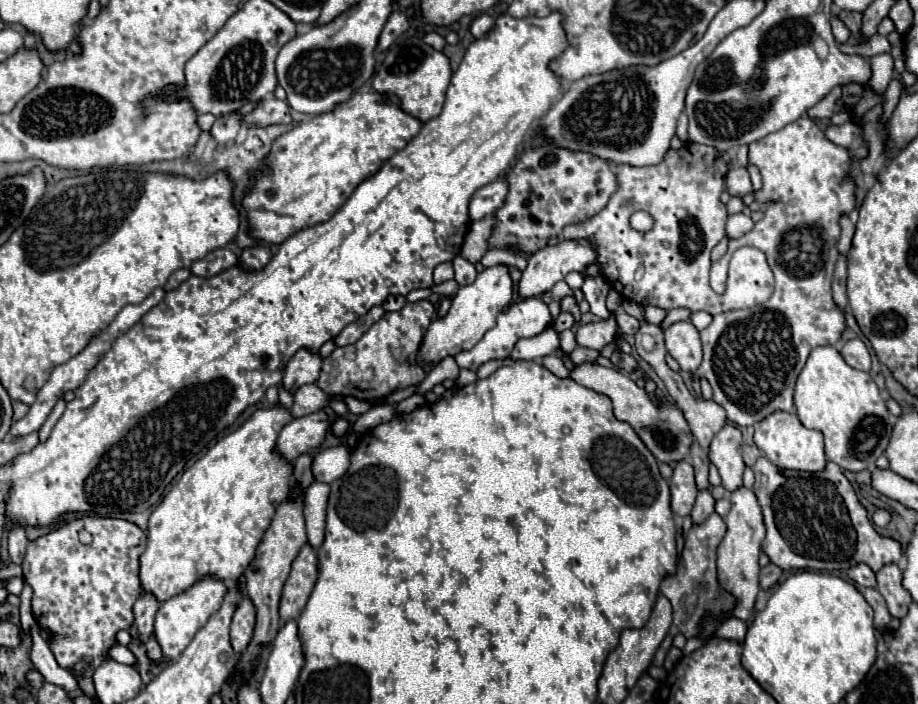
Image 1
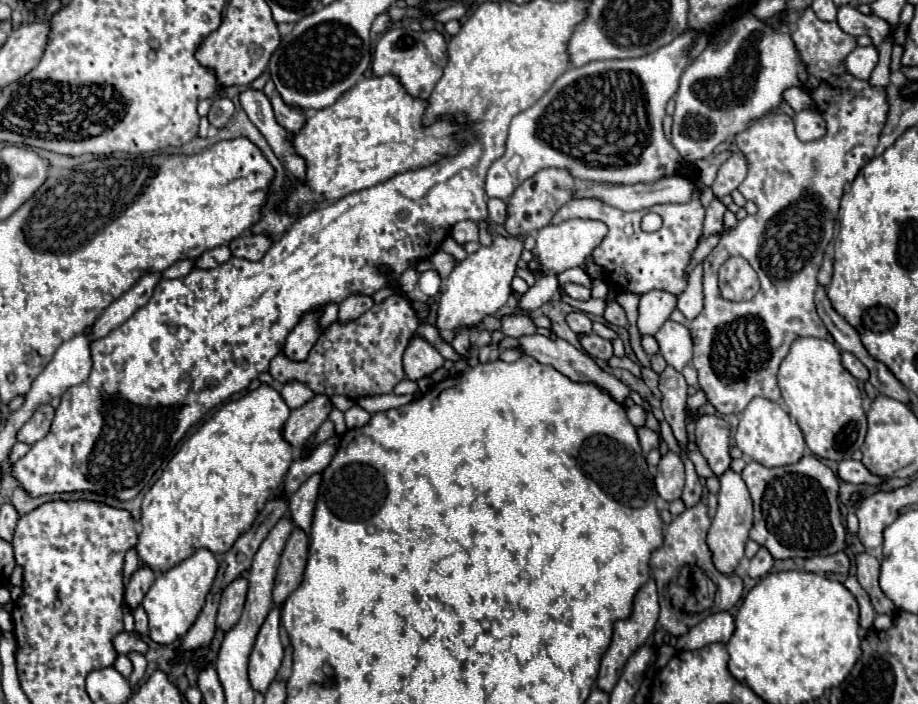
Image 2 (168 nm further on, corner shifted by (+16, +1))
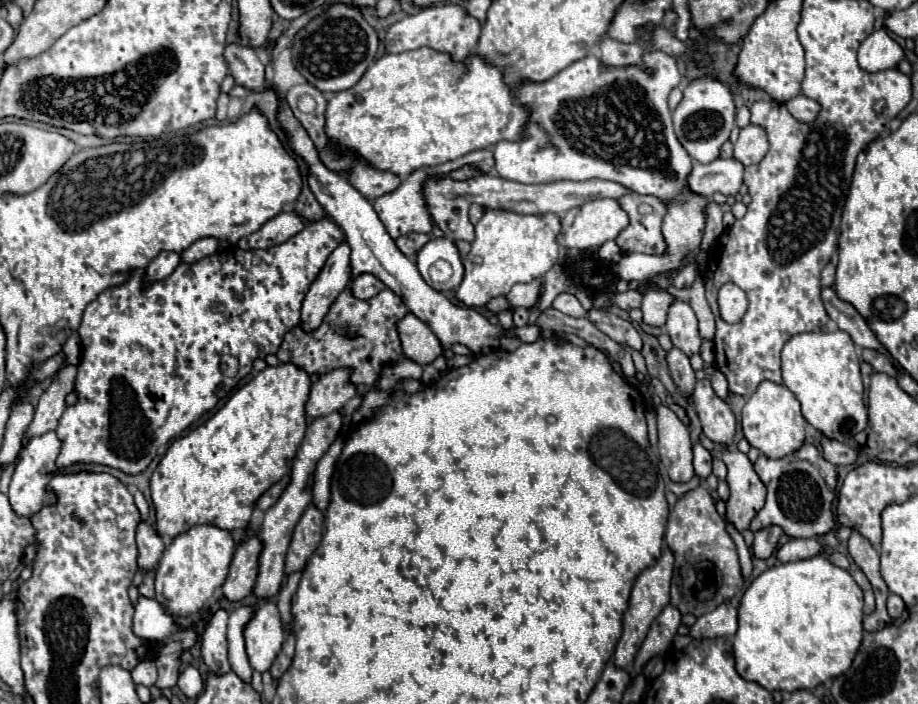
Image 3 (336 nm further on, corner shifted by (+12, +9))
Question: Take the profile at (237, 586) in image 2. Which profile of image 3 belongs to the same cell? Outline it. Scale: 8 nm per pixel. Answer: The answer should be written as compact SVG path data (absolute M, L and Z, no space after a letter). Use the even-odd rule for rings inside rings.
M256 530L256 536L248 536L248 540L244 540L244 544L238 544L236 546L236 554L232 558L232 564L230 564L230 572L228 572L228 578L222 586L224 590L224 596L228 600L242 600L244 596L248 596L254 588L254 582L258 578L258 558L260 558L260 552L262 552L262 540L258 536L258 530Z

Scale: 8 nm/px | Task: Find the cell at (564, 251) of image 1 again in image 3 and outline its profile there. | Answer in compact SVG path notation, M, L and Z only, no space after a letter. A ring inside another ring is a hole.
M616 198L590 200L584 206L570 208L562 218L558 244L566 248L592 248L614 240L628 226L628 214Z

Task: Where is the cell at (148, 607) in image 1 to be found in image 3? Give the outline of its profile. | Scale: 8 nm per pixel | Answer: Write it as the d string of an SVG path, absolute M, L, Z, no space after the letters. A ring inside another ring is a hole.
M140 522L136 528L136 544L138 544L138 566L148 572L158 566L158 560L162 558L164 552L164 542L162 536L156 532L154 526L148 522Z

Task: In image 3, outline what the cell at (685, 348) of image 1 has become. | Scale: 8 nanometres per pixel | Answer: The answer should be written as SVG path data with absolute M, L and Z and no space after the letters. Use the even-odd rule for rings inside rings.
M674 300L668 308L666 332L672 338L672 344L680 348L686 356L698 354L702 346L702 338L698 334L698 318L688 302Z

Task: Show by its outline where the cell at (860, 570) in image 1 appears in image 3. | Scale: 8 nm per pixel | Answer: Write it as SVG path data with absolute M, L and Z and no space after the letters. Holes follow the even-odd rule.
M790 538L786 544L782 544L776 550L776 558L780 562L794 562L794 560L812 558L812 556L816 556L820 552L822 552L822 544L818 542L818 538L808 538L808 540Z

